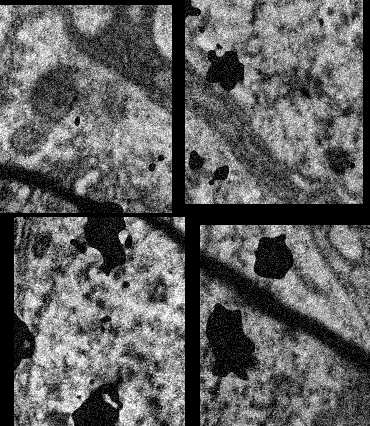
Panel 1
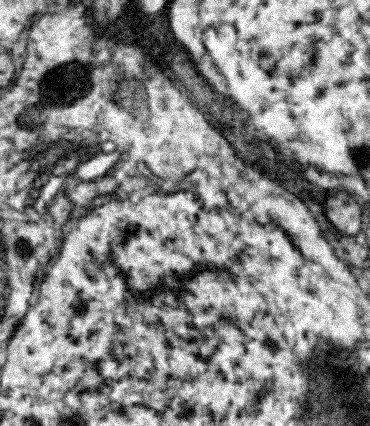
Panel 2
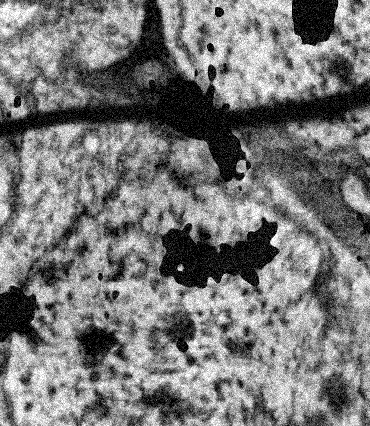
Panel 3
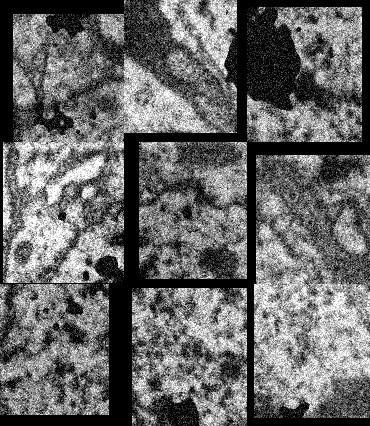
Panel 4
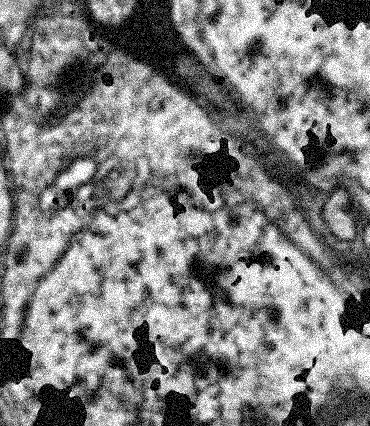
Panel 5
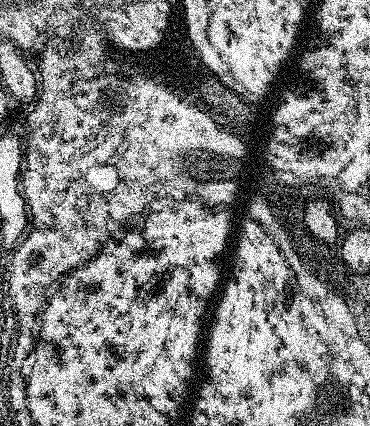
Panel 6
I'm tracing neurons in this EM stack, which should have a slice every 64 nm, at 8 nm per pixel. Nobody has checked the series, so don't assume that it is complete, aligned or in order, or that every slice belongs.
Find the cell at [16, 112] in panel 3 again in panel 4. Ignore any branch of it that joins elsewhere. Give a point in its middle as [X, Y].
[18, 86]

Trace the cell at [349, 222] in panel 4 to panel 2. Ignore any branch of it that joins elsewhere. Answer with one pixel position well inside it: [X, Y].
[343, 213]

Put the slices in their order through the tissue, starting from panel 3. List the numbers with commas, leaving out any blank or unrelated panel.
3, 6, 4, 5, 1, 2

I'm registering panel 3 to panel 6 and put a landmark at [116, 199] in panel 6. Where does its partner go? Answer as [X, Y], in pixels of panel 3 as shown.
[99, 161]

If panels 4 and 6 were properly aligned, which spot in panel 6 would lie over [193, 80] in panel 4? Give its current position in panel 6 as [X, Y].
[230, 105]

